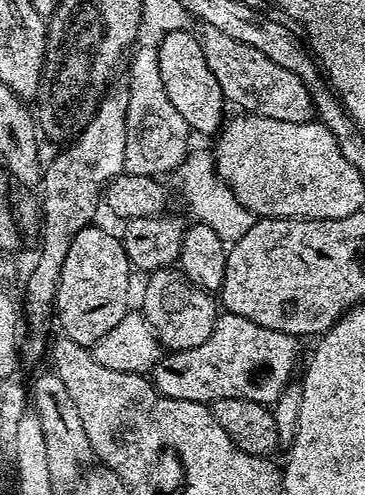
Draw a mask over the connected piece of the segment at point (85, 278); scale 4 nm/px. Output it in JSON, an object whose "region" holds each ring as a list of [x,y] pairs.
{"region":[[[96,224],[88,226],[82,232],[78,232],[78,236],[74,236],[70,252],[66,252],[66,260],[62,264],[54,307],[55,317],[57,319],[60,317],[60,326],[64,329],[61,330],[63,337],[89,348],[95,346],[98,340],[102,340],[102,336],[106,336],[106,332],[110,332],[110,328],[114,328],[114,324],[118,324],[118,320],[122,320],[130,310],[128,285],[131,284],[132,278],[128,275],[128,270],[130,271],[128,253],[124,251],[123,241],[117,235],[115,238],[114,235],[99,230],[98,226]]]}

